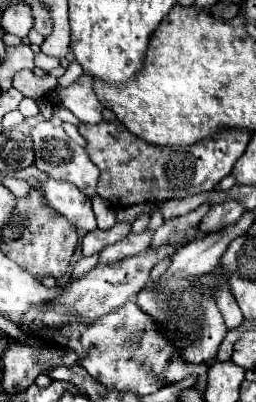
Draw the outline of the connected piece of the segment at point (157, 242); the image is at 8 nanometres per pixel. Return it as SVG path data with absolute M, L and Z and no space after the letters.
M201 205L201 207L197 207L195 211L191 211L189 215L175 217L175 219L167 219L167 221L155 231L153 241L151 241L151 247L153 247L153 249L159 249L161 245L171 245L177 235L189 237L189 229L195 229L207 211L209 211L209 205Z

